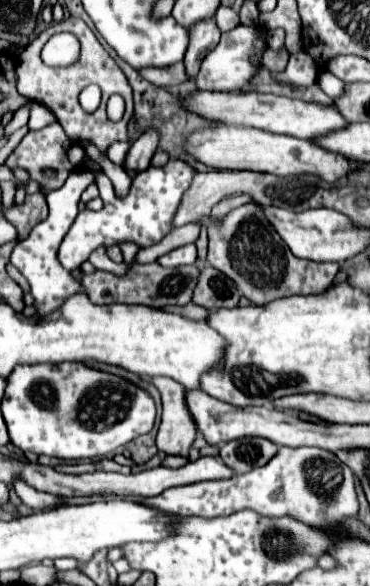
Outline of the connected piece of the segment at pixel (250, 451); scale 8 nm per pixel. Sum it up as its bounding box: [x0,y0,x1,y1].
[219,438,277,474]

